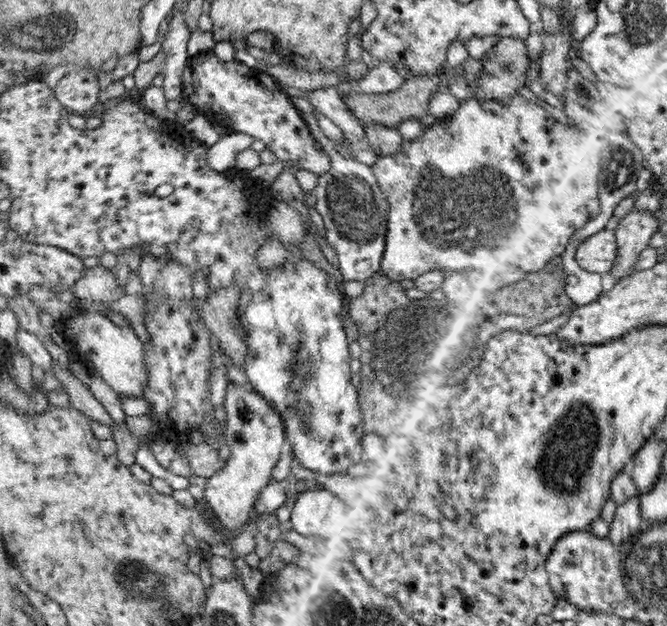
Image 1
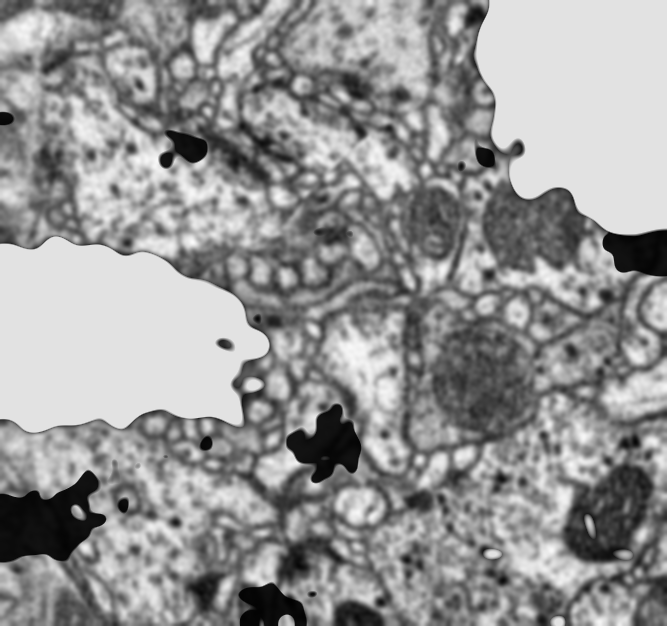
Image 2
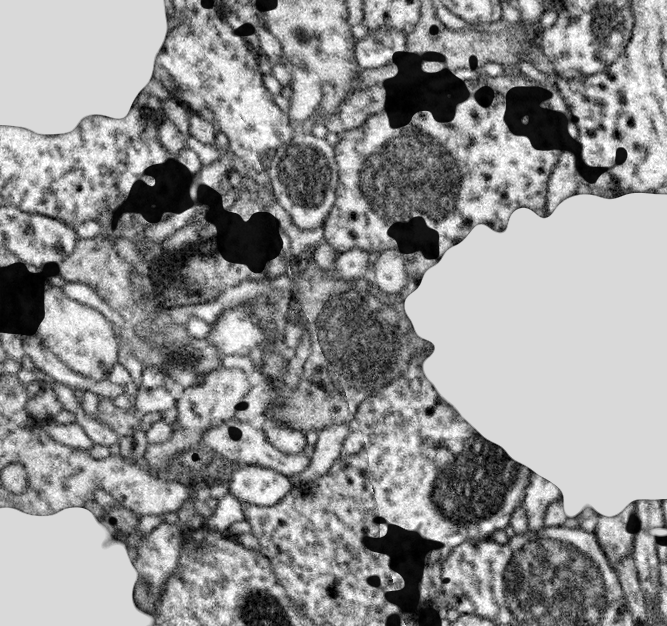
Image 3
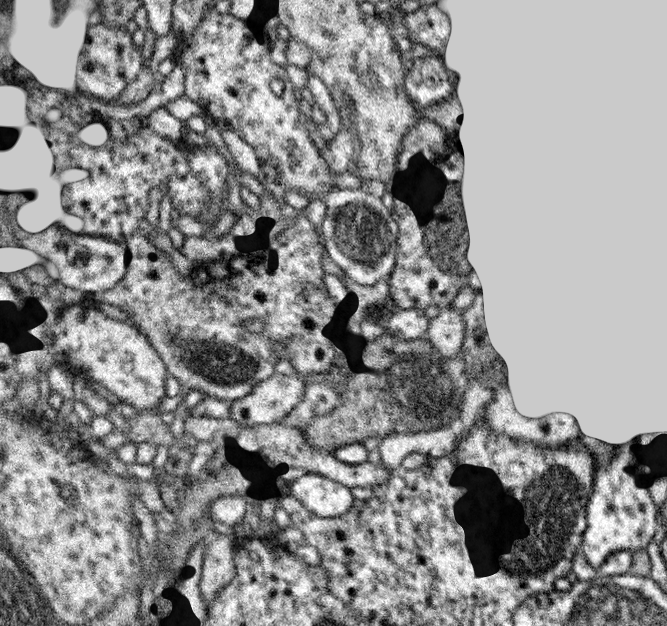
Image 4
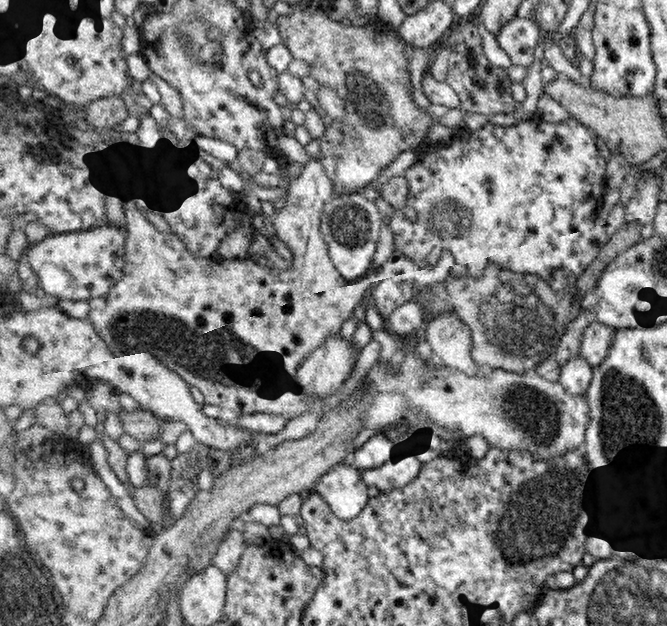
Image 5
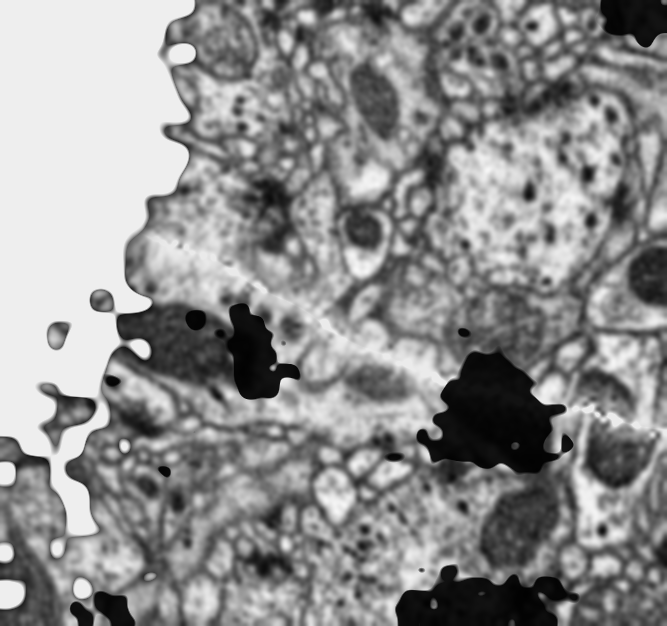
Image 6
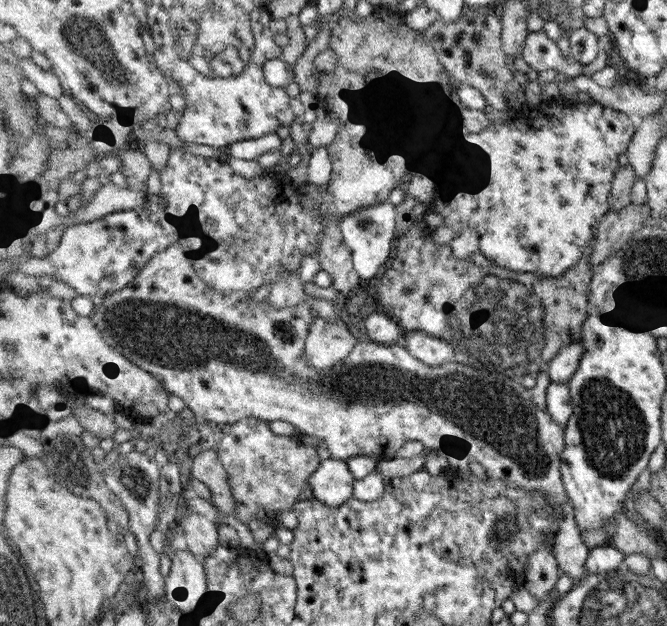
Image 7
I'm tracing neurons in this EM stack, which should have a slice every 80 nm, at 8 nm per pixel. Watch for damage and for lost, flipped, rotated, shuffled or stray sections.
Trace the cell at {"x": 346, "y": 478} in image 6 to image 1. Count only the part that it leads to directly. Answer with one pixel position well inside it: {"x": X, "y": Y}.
{"x": 315, "y": 514}

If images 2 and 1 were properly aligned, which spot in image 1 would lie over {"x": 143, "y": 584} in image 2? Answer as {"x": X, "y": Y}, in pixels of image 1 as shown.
{"x": 106, "y": 609}

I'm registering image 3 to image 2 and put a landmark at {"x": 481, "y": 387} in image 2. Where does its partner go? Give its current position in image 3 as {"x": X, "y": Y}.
{"x": 357, "y": 343}

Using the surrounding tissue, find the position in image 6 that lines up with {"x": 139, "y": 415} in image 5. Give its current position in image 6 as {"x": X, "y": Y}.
{"x": 127, "y": 425}

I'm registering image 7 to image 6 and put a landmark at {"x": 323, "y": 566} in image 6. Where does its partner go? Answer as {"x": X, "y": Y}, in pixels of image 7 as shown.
{"x": 313, "y": 561}

